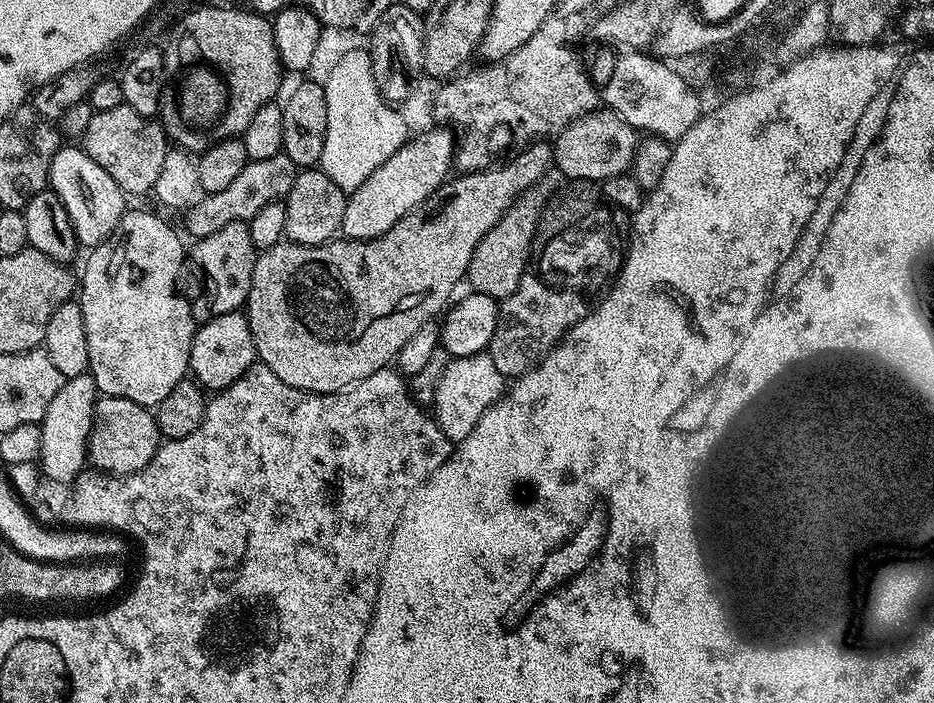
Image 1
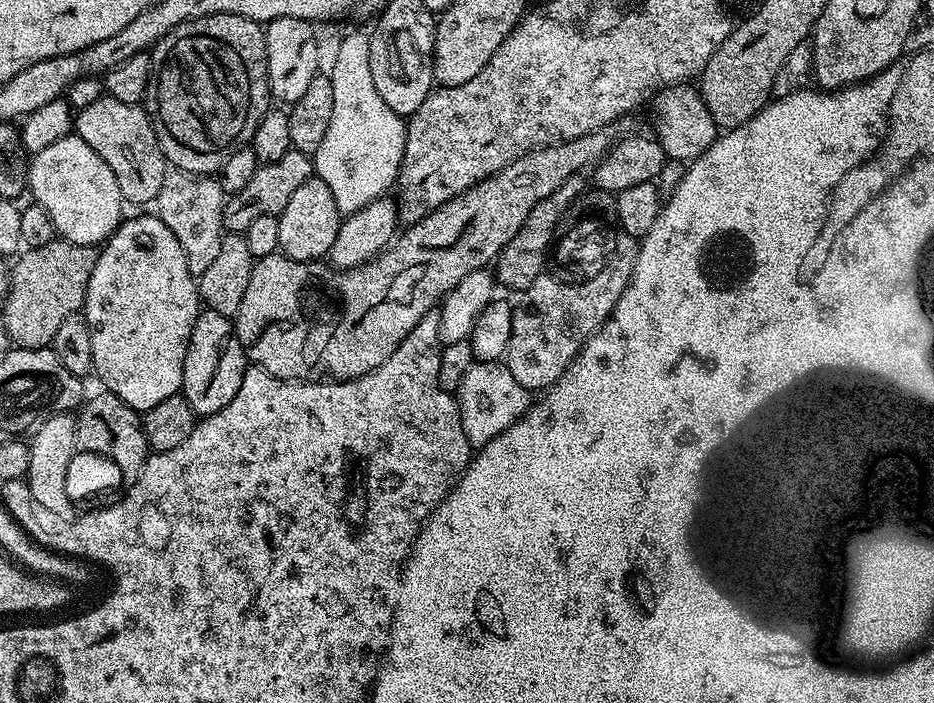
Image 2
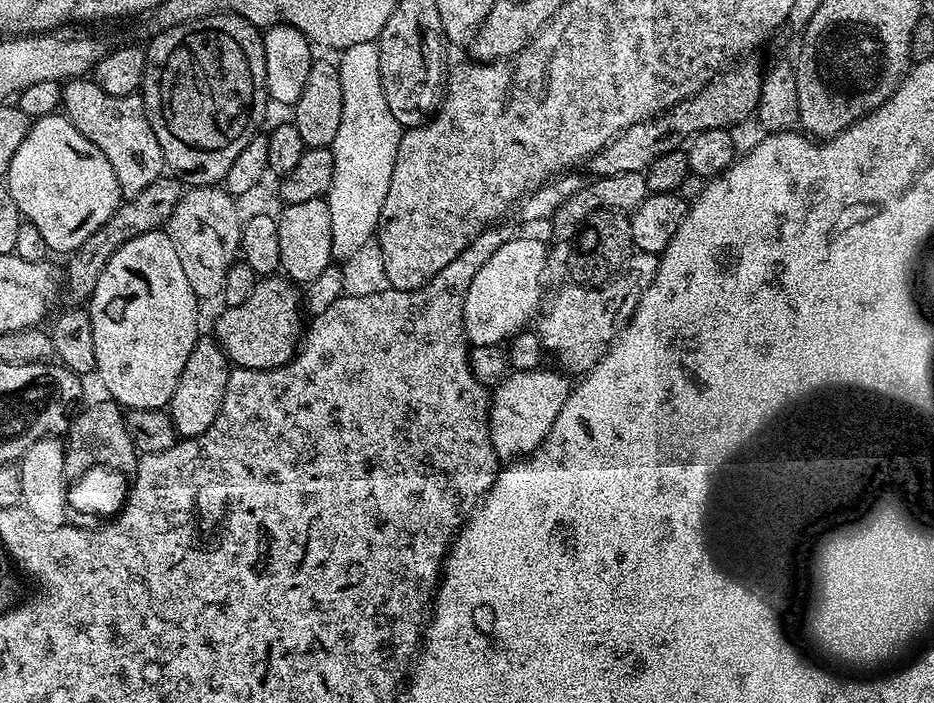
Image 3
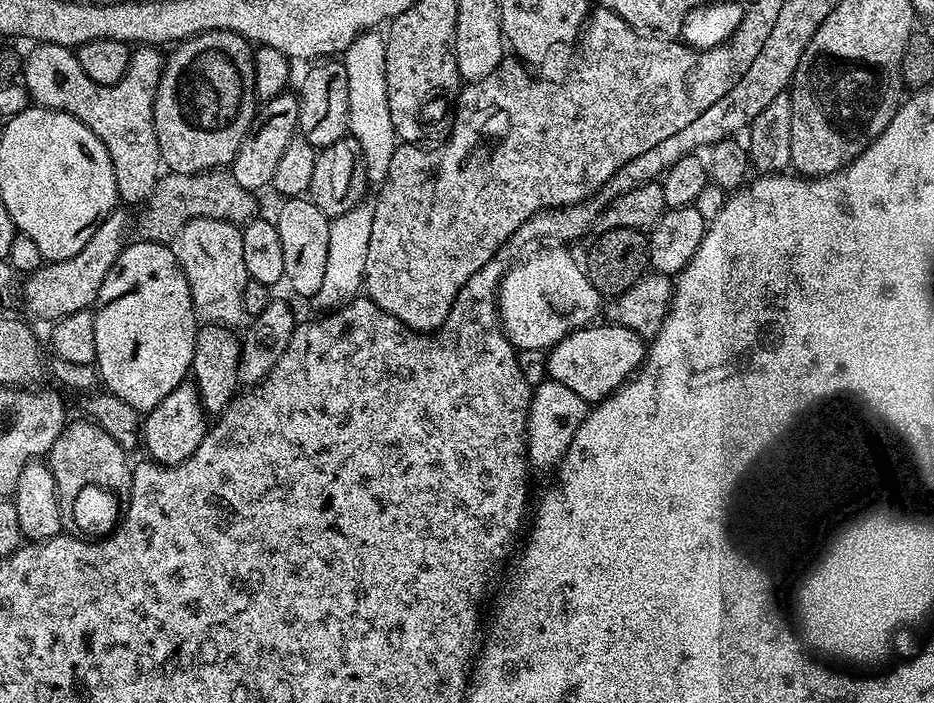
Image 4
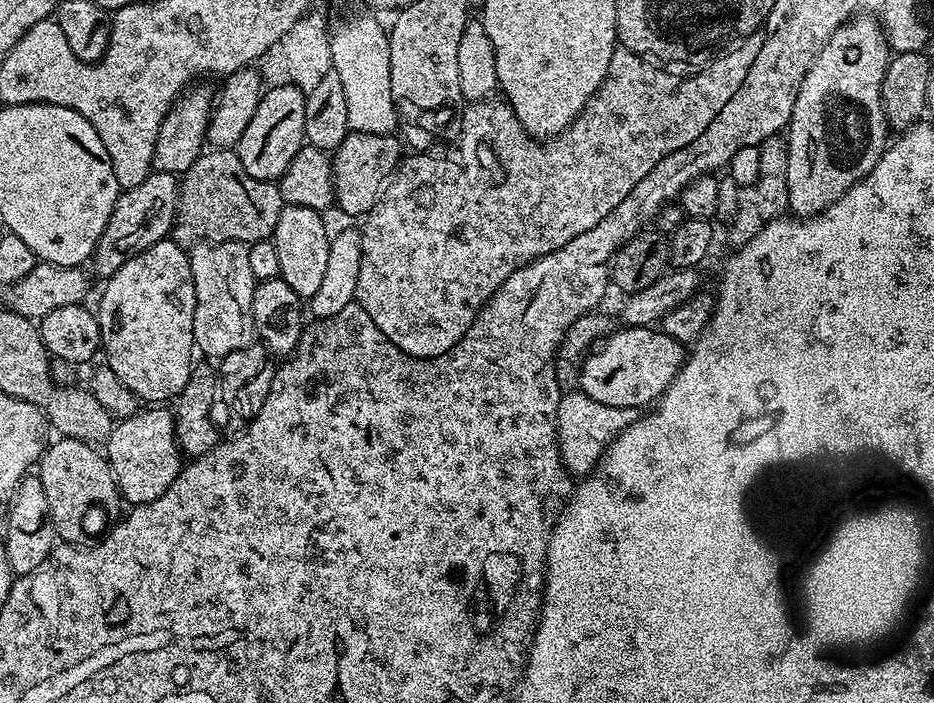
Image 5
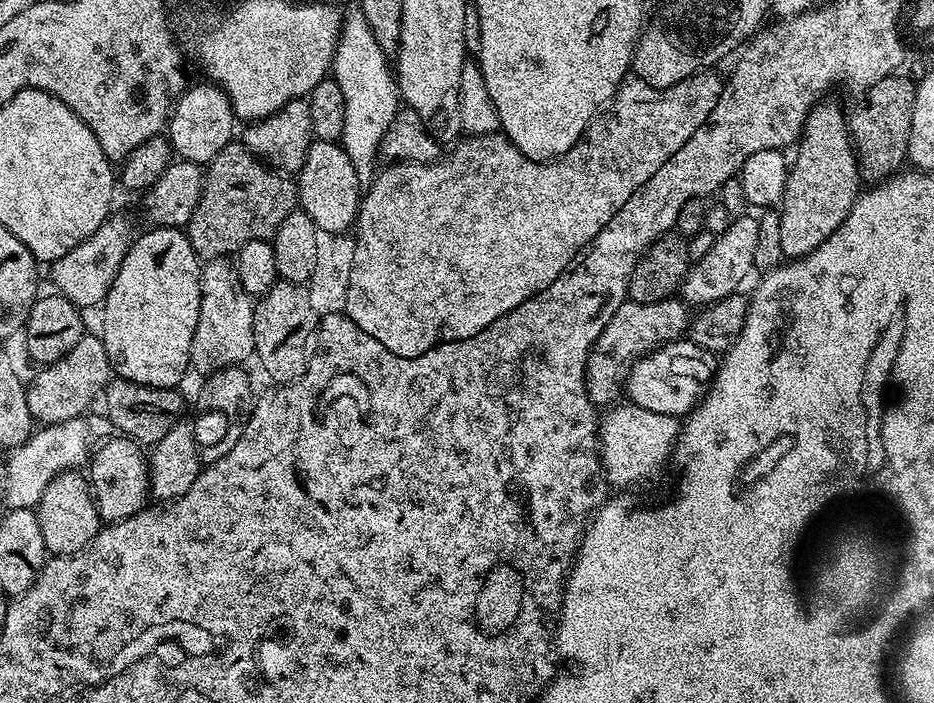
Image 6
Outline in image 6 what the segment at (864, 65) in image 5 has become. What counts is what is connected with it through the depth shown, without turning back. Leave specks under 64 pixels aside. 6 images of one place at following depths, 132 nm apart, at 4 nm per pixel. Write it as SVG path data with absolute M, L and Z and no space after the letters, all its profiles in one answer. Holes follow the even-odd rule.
M828 103L816 104L809 113L804 123L804 129L800 132L800 139L794 148L796 157L792 156L790 160L784 196L778 203L782 250L785 257L788 258L799 258L818 250L818 246L822 246L822 242L826 242L830 238L830 234L834 234L834 230L838 230L838 226L842 226L846 214L850 214L856 197L862 191L860 163L853 147L846 112L845 110L843 112L838 105Z

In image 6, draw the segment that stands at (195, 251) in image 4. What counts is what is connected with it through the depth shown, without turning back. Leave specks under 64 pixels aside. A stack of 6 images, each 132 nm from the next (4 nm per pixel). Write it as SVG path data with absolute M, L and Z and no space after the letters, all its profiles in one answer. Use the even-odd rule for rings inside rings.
M231 259L209 260L200 274L200 313L194 342L190 346L190 364L193 369L211 374L223 368L243 365L247 356L255 353L252 329L253 297L242 290L242 282Z

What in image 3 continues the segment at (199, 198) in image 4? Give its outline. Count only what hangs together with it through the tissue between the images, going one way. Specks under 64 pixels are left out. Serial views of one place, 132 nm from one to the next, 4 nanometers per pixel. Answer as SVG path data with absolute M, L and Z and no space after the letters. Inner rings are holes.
M165 174L150 182L150 186L142 190L142 194L127 197L120 203L114 210L114 214L110 214L110 218L106 218L106 222L102 222L102 226L94 230L92 237L67 257L68 296L72 299L69 301L84 302L91 297L94 286L98 286L98 278L106 262L110 262L112 255L123 244L130 242L130 238L138 238L138 234L163 229L168 223L170 214L174 214L174 206L178 206L181 191L181 181L171 174Z

